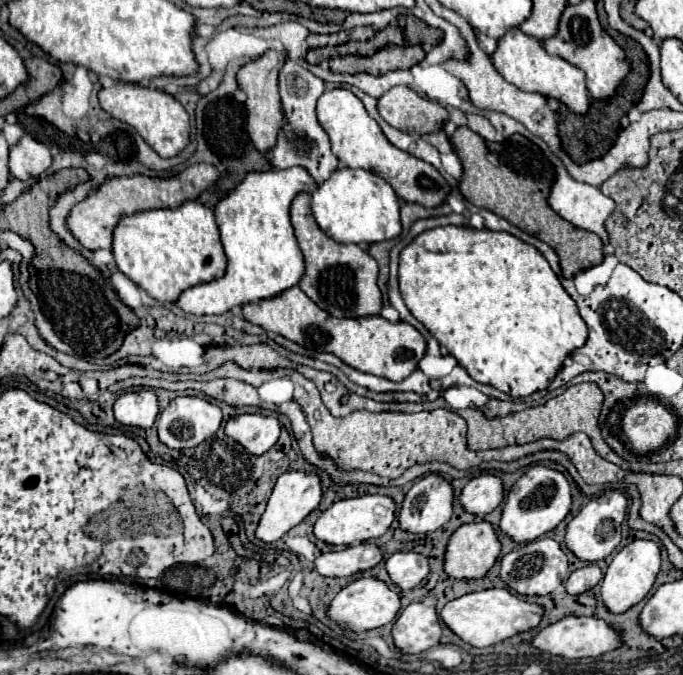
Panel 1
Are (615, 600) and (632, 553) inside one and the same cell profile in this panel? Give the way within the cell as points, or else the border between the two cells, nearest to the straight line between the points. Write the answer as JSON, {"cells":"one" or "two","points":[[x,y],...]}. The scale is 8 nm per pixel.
{"cells":"one","points":[[636,561]]}

